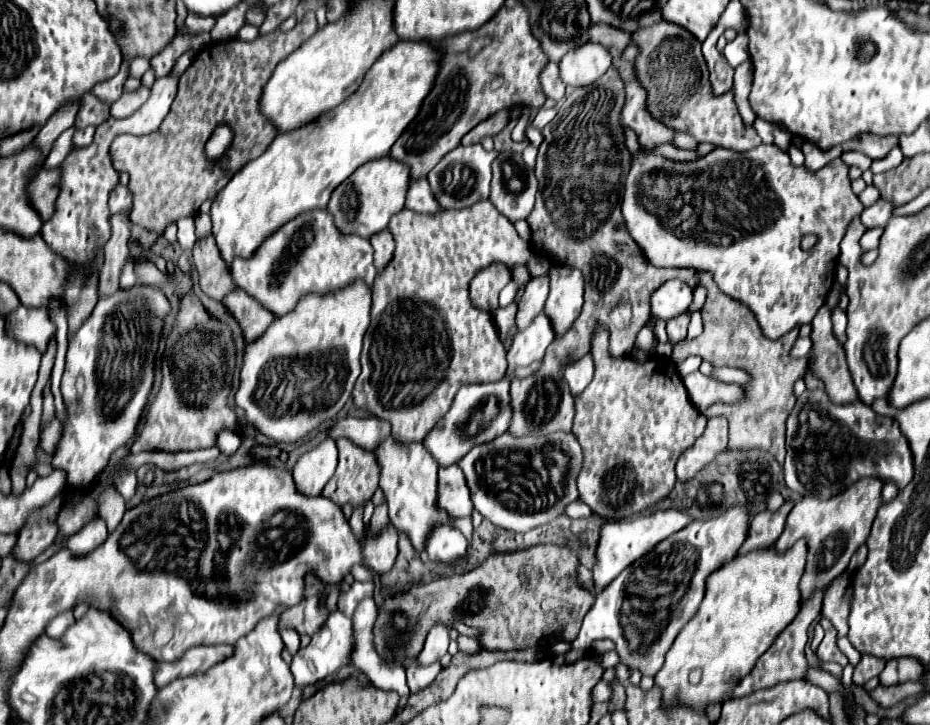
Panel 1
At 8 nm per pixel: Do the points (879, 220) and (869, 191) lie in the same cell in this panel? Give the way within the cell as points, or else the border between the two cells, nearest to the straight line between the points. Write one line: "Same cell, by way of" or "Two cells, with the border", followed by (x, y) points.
Two cells, with the border (865, 207), (870, 207), (871, 205), (873, 205), (873, 203), (876, 203), (880, 198)

